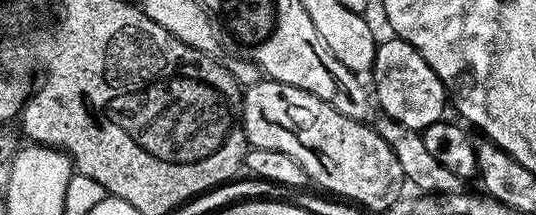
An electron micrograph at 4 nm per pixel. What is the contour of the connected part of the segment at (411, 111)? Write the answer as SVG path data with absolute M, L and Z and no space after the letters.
M390 37L375 48L375 60L369 72L369 79L375 82L373 99L386 118L397 121L409 129L423 132L426 127L440 122L444 118L443 110L449 107L447 87L429 69L429 61L409 45L409 41L398 37Z

